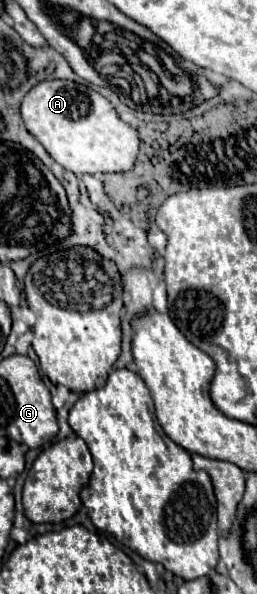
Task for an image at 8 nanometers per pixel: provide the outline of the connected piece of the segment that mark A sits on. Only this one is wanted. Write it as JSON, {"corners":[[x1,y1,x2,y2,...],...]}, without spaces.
{"corners":[[66,80,38,82,22,100,22,120,26,130,46,148,46,152,74,174,126,172,138,154,138,134,118,118,114,106,92,88]]}

